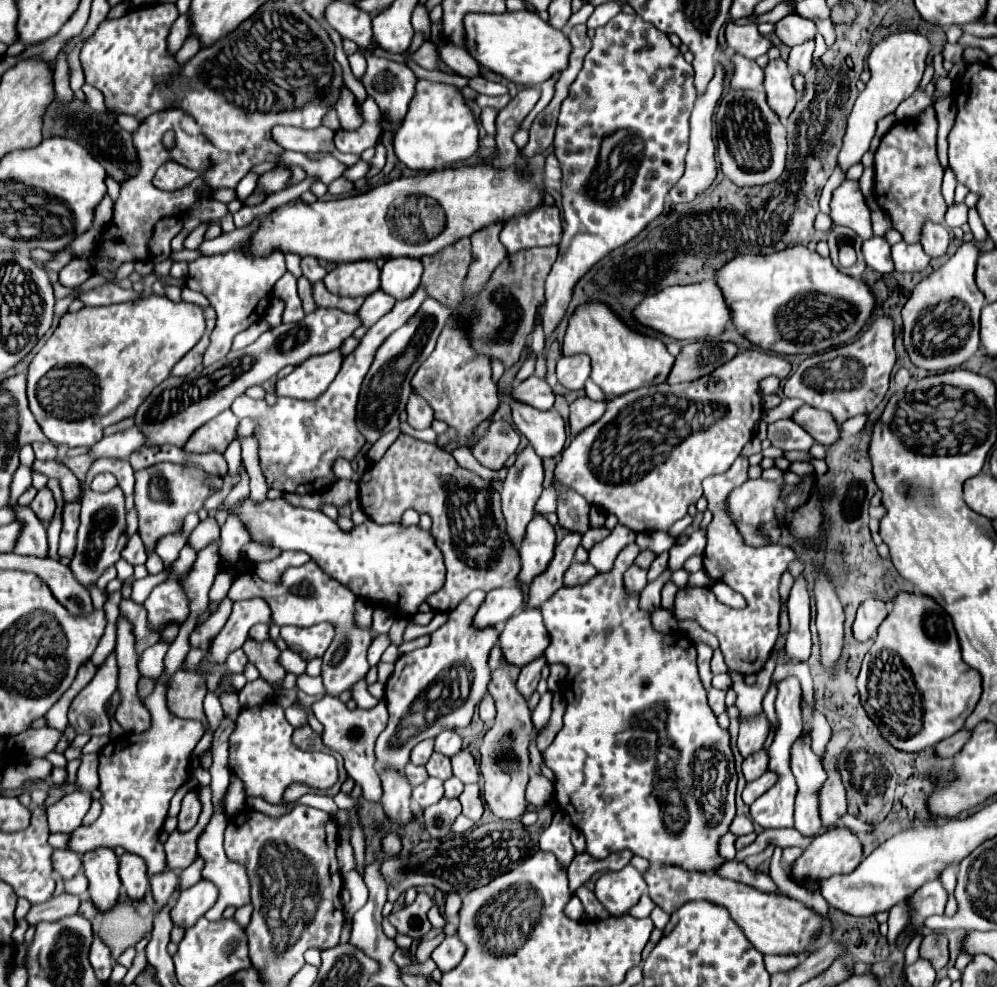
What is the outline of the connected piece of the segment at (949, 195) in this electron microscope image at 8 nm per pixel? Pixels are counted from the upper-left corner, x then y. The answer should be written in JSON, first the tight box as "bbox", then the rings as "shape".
{"bbox":[943,169,957,207],"shape":[[[947,169],[947,171],[945,171],[945,177],[943,177],[943,197],[945,197],[945,203],[947,203],[949,207],[955,205],[955,197],[953,197],[955,185],[957,185],[955,175],[951,173],[951,169]]]}

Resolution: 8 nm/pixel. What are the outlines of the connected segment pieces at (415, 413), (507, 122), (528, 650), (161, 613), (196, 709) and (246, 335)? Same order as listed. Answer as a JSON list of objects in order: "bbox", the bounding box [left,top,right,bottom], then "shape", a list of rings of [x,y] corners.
[{"bbox":[407,393,433,429],"shape":[[[411,393],[407,403],[407,423],[413,429],[429,429],[433,423],[433,409],[419,397],[417,393]]]},{"bbox":[493,87,539,169],"shape":[[[531,87],[531,89],[523,89],[517,97],[513,97],[509,101],[509,105],[505,109],[499,111],[497,115],[497,121],[495,121],[495,141],[497,141],[497,149],[501,151],[501,157],[503,163],[497,164],[493,167],[498,169],[505,169],[516,162],[519,149],[515,143],[513,143],[513,135],[521,129],[521,123],[525,121],[525,117],[529,115],[529,111],[535,107],[535,103],[539,101],[539,87]]]},{"bbox":[501,609,549,665],"shape":[[[523,609],[513,615],[501,631],[501,649],[509,663],[527,665],[539,657],[549,645],[549,633],[541,619],[541,609]]]},{"bbox":[145,579,189,629],"shape":[[[169,579],[169,581],[153,587],[151,595],[145,601],[145,609],[149,613],[149,621],[151,621],[153,629],[159,629],[159,625],[163,625],[163,621],[181,621],[183,623],[185,617],[189,615],[187,605],[189,605],[189,601],[175,579]]]},{"bbox":[167,671,211,731],"shape":[[[177,671],[171,677],[171,685],[167,691],[169,709],[181,719],[193,719],[193,721],[203,723],[205,731],[209,731],[211,727],[209,727],[207,717],[203,713],[205,693],[207,693],[205,681],[197,673]]]},{"bbox":[233,319,269,351],"shape":[[[259,319],[255,325],[251,325],[249,329],[245,329],[245,331],[241,331],[235,339],[233,339],[233,351],[237,351],[237,349],[243,349],[243,347],[247,347],[247,345],[251,345],[263,331],[267,331],[269,329],[269,325],[267,325],[267,321],[265,319]]]}]

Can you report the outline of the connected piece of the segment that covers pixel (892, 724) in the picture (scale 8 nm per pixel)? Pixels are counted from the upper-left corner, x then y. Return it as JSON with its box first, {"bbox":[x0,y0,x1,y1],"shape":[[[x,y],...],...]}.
{"bbox":[857,591,981,753],"shape":[[[899,591],[891,603],[893,607],[879,625],[875,643],[863,659],[857,689],[867,717],[879,727],[881,737],[899,751],[915,753],[935,747],[939,741],[951,737],[963,727],[963,721],[969,717],[981,697],[981,677],[979,673],[973,673],[971,667],[961,659],[951,617],[933,597],[915,591]]]}

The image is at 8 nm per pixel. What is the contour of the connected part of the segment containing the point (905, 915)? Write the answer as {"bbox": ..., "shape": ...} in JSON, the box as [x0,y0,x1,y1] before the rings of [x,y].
{"bbox":[887,903,911,947],"shape":[[[897,903],[895,907],[891,907],[889,911],[888,933],[887,940],[889,947],[895,945],[897,935],[903,931],[903,927],[906,927],[911,922],[909,911],[907,911],[907,903]]]}

